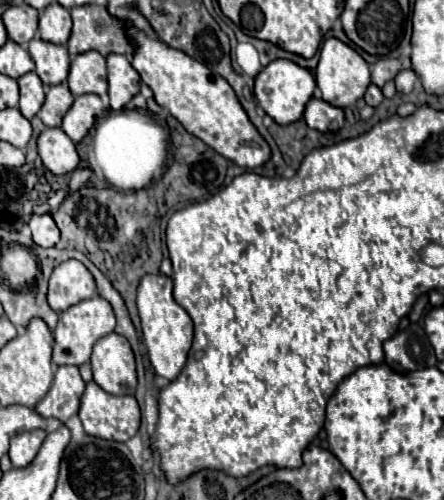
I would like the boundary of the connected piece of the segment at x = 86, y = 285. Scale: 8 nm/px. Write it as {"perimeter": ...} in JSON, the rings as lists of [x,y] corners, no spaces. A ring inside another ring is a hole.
{"perimeter":[[[69,259],[53,269],[49,279],[49,305],[53,311],[63,313],[71,305],[95,295],[95,279],[81,261]]]}

